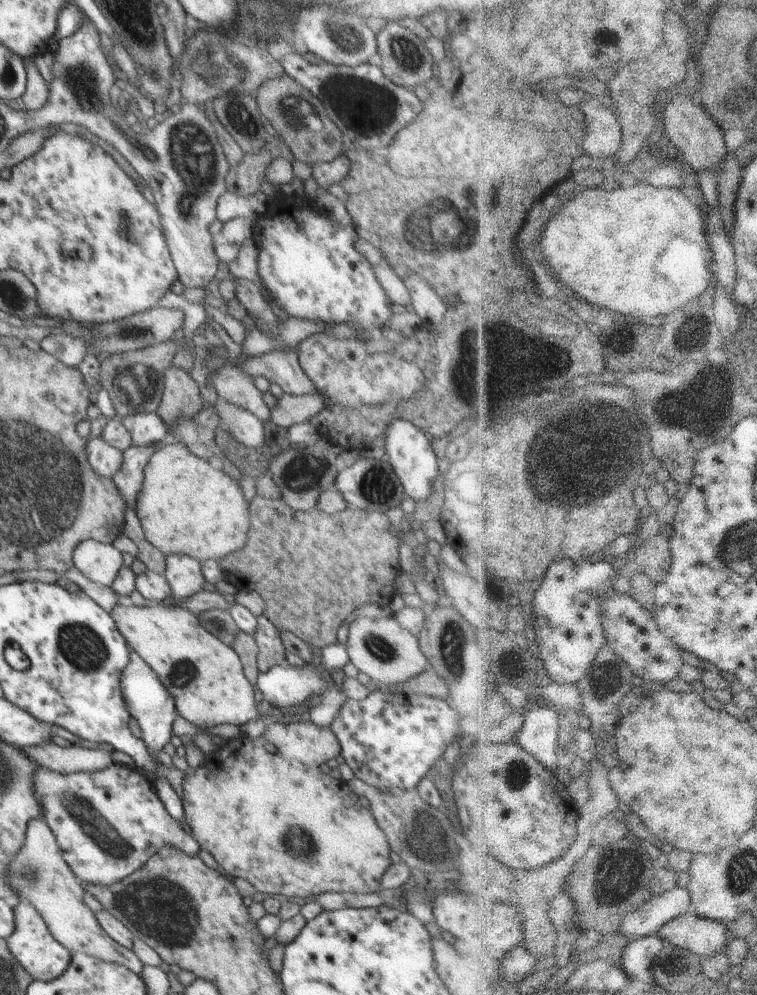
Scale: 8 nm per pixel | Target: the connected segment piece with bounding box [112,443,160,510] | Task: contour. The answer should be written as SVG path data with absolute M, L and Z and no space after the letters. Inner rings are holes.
M131 445L123 452L123 464L119 472L112 478L116 484L118 494L126 506L135 510L135 499L138 497L144 479L144 468L150 461L152 454L160 446Z

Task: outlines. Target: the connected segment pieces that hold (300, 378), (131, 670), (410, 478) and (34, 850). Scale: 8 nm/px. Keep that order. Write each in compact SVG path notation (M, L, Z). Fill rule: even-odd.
M296 347L289 352L274 351L244 359L240 368L252 378L265 376L271 384L278 384L284 393L306 395L316 392L312 380L299 364Z
M130 646L129 652L129 664L124 668L121 677L123 698L127 703L129 714L139 723L141 740L147 747L147 752L158 762L158 754L173 737L175 703L158 674Z
M392 418L388 422L385 453L396 477L399 478L403 492L412 500L428 500L433 493L435 481L439 476L439 458L434 450L432 441L409 421Z
M35 819L30 822L25 833L24 843L9 862L7 872L10 875L11 888L15 890L15 896L19 897L18 902L27 901L29 904L32 904L32 907L44 920L49 934L61 946L64 946L70 954L87 953L89 956L102 961L123 965L136 975L140 975L143 972L144 964L140 961L140 958L131 949L124 948L112 940L97 922L96 913L92 912L84 903L84 886L79 882L70 866L66 864L58 842L44 819Z

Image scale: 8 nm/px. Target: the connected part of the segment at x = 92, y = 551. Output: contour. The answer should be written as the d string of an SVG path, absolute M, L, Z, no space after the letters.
M81 541L73 553L73 564L91 582L110 587L124 565L124 556L112 544Z

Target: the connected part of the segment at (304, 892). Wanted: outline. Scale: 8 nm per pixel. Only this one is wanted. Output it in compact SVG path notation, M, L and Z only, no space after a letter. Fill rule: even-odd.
M296 718L294 720L271 720L268 721L266 731L260 738L252 740L244 734L240 734L238 738L227 741L223 747L217 747L210 756L205 756L203 765L196 769L189 769L184 778L184 796L182 796L181 804L184 808L185 820L192 829L192 835L198 842L200 848L207 850L214 856L216 862L233 877L239 877L247 880L256 888L256 893L264 893L264 896L278 897L281 899L300 900L309 896L317 896L326 891L334 891L336 893L376 893L380 891L380 878L384 872L391 866L389 843L384 832L378 827L371 811L361 805L358 797L346 786L345 782L338 781L329 774L324 774L320 770L320 765L333 758L337 758L341 754L341 747L337 737L330 727L322 727L312 723L311 720L304 722ZM302 828L310 840L303 840L301 837Z

